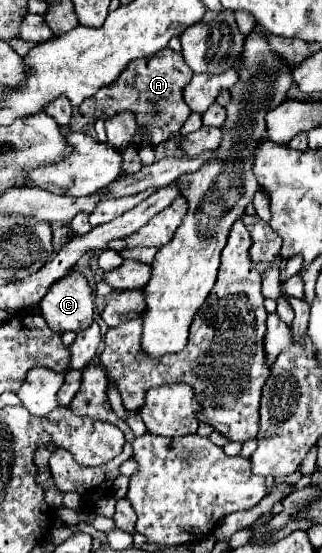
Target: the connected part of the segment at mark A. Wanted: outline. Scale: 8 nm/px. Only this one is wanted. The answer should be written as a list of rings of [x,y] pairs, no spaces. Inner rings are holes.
[[[171,48],[159,50],[151,58],[133,60],[119,76],[119,80],[107,84],[107,88],[99,88],[91,100],[85,100],[79,110],[91,118],[109,118],[117,112],[129,110],[137,116],[139,126],[147,126],[151,134],[151,144],[159,144],[179,136],[181,126],[189,118],[191,110],[183,100],[183,88],[191,82],[191,68],[187,68],[181,54],[173,52]]]

